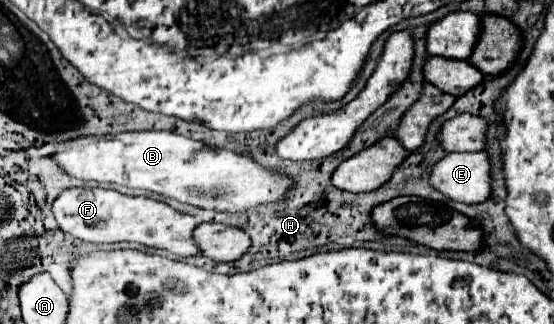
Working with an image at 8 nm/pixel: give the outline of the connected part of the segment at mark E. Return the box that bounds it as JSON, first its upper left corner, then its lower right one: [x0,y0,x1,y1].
[429,151,493,203]

